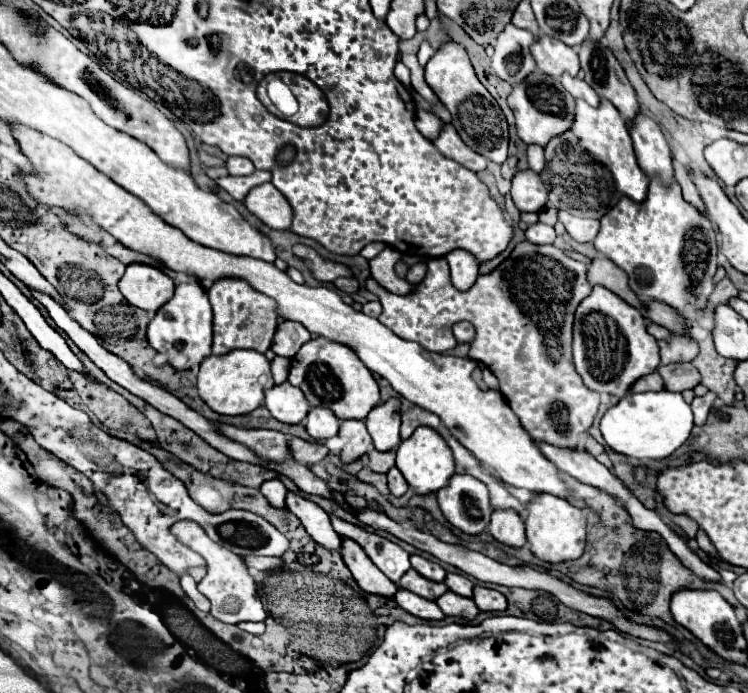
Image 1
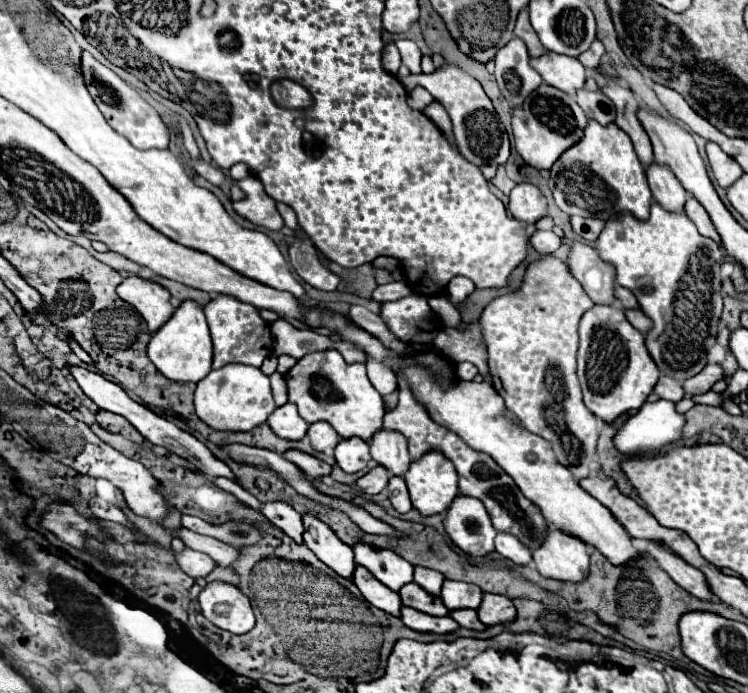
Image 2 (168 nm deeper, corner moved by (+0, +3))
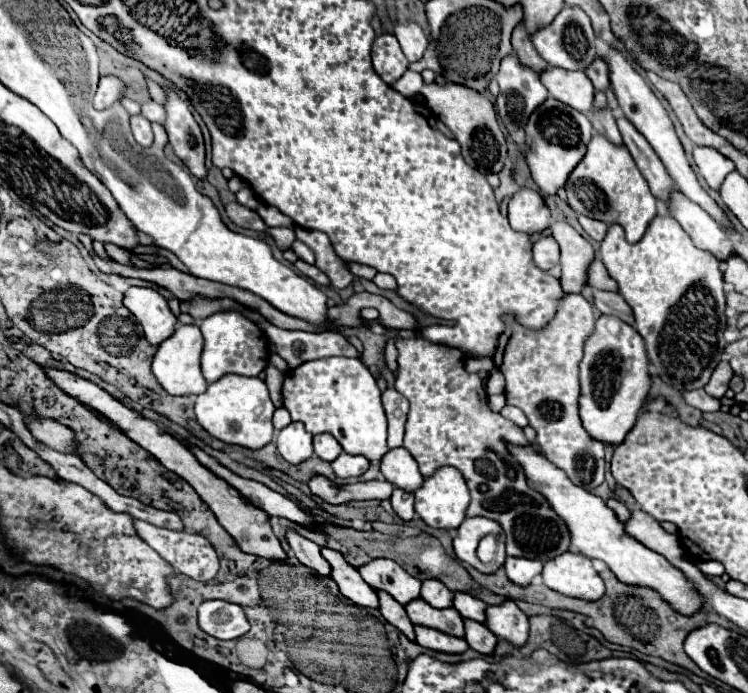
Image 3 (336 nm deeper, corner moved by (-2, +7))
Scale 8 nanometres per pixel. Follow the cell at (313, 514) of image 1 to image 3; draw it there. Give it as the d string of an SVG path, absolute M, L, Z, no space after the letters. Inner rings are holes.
M321 547L321 555L331 565L331 577L339 585L341 595L363 607L379 607L377 593L361 579L361 575L357 575L357 569L351 567L351 563L347 563L347 559L339 551Z

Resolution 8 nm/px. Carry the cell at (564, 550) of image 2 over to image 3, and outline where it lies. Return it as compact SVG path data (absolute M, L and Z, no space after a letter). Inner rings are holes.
M565 551L543 565L543 583L553 591L579 599L599 599L605 593L599 573L593 569L591 559L581 553Z

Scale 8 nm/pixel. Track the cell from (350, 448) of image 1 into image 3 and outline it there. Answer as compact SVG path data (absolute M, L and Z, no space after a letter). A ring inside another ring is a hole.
M341 453L333 463L331 463L333 471L337 473L337 477L359 477L367 471L369 461L363 455L349 455L349 453Z

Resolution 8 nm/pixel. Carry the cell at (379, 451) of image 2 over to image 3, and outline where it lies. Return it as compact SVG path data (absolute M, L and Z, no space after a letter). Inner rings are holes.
M405 447L389 449L381 459L381 473L387 481L391 481L395 487L415 491L421 485L423 475L417 469L417 461Z

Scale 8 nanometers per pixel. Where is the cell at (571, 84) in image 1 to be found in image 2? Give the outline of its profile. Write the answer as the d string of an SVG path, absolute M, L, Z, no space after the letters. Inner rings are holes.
M581 89L577 91L575 101L585 111L587 119L595 119L601 125L609 125L615 121L615 105L601 91L591 93L587 89Z

